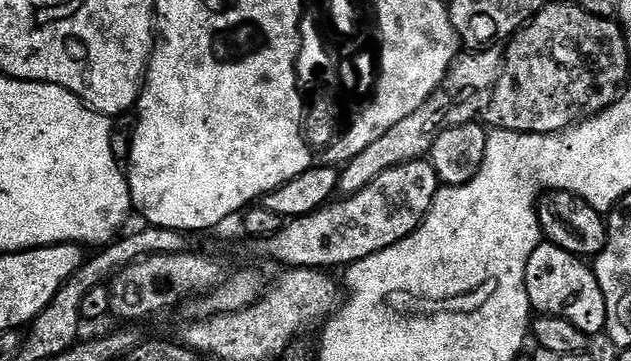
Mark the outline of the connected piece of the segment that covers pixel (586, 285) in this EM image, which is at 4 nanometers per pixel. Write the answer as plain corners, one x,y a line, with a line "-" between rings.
540,241
533,256
529,256
527,265
527,291
531,309
540,315
556,314
559,318
569,320
588,336
602,335
607,329
605,296
594,269
583,262
586,261
580,255
571,254
552,242

